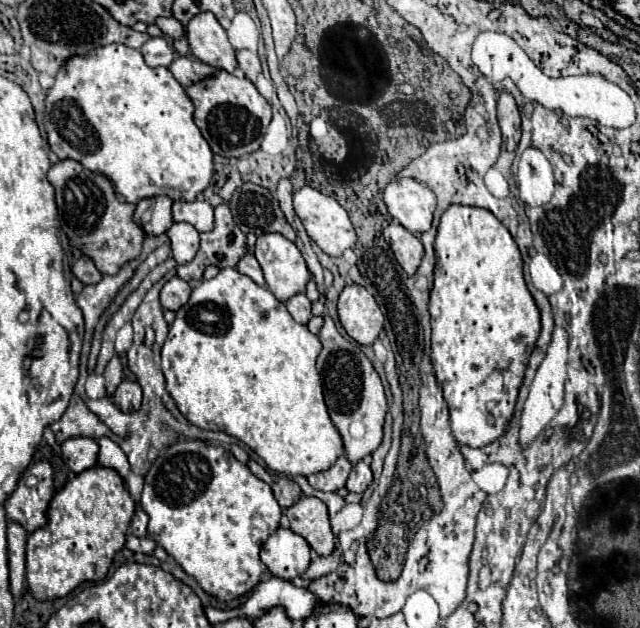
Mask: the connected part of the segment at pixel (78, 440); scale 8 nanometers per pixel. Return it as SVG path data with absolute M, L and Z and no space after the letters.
M69 437L61 443L61 459L73 473L81 473L97 463L99 445L91 437Z

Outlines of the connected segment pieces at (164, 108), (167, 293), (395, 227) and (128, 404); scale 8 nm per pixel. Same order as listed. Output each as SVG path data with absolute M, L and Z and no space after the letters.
M111 43L105 47L97 47L85 55L75 55L71 59L67 59L67 63L59 70L55 77L55 83L45 99L45 131L47 131L47 141L51 151L57 153L59 159L75 159L79 161L83 167L87 167L93 173L101 173L105 175L113 187L115 193L121 195L125 201L129 203L139 203L145 197L155 197L155 195L167 195L173 201L175 199L185 199L185 201L195 201L199 197L199 193L209 185L211 177L213 177L213 151L207 145L207 141L203 139L201 131L197 129L197 125L193 123L193 103L191 99L185 95L185 89L175 81L173 73L167 67L147 67L147 63L143 61L143 55L137 49L131 49L123 43Z
M175 275L161 289L161 305L165 309L177 311L189 301L189 295L191 295L191 285Z
M389 223L383 229L383 237L391 245L391 251L395 253L395 259L403 267L403 271L407 275L413 275L423 257L421 241L399 223Z
M123 381L117 387L113 401L123 413L137 411L141 407L141 387L139 387L139 383L137 381Z

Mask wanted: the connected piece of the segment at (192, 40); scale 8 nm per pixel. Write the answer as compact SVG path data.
M199 13L187 23L187 41L199 61L229 73L237 67L235 49L213 13Z

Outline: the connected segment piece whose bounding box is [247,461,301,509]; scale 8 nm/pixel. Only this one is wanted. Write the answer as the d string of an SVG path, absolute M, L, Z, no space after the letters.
M249 461L247 467L251 469L253 475L257 475L261 481L265 481L265 483L271 487L277 503L279 503L283 509L287 509L289 505L293 505L293 503L301 497L299 485L297 485L293 479L283 477L283 475L275 475L275 473L267 471L265 467L261 467L257 461Z

